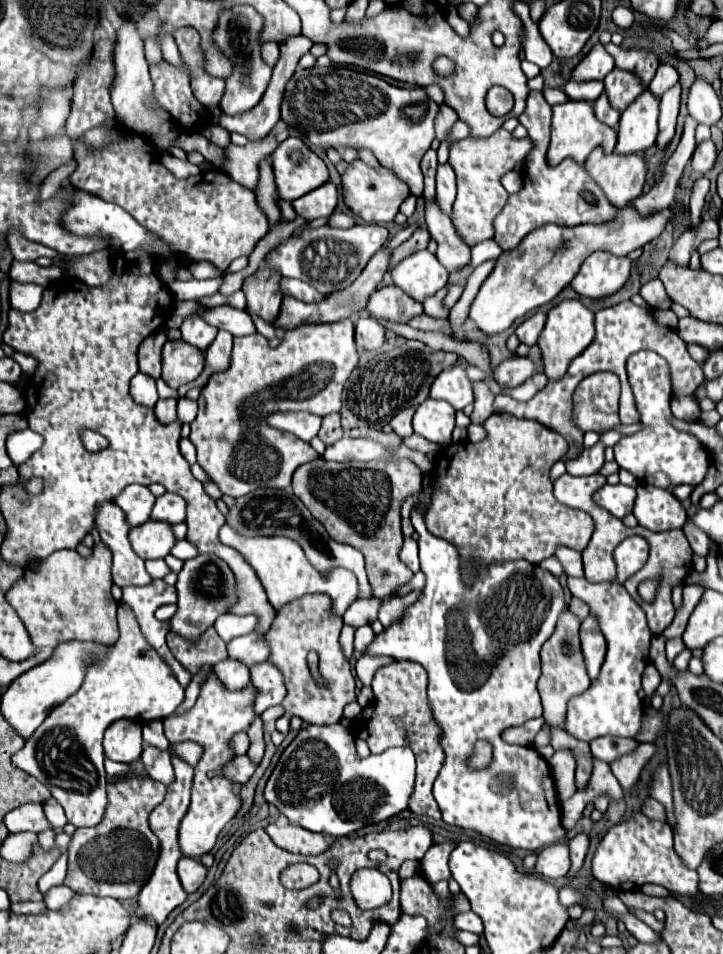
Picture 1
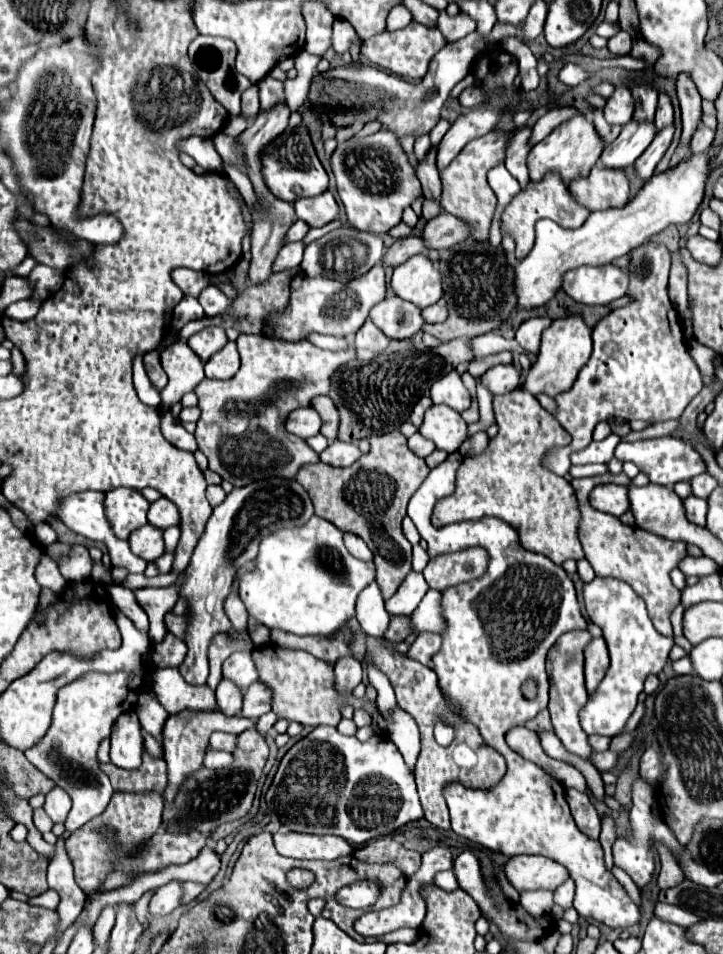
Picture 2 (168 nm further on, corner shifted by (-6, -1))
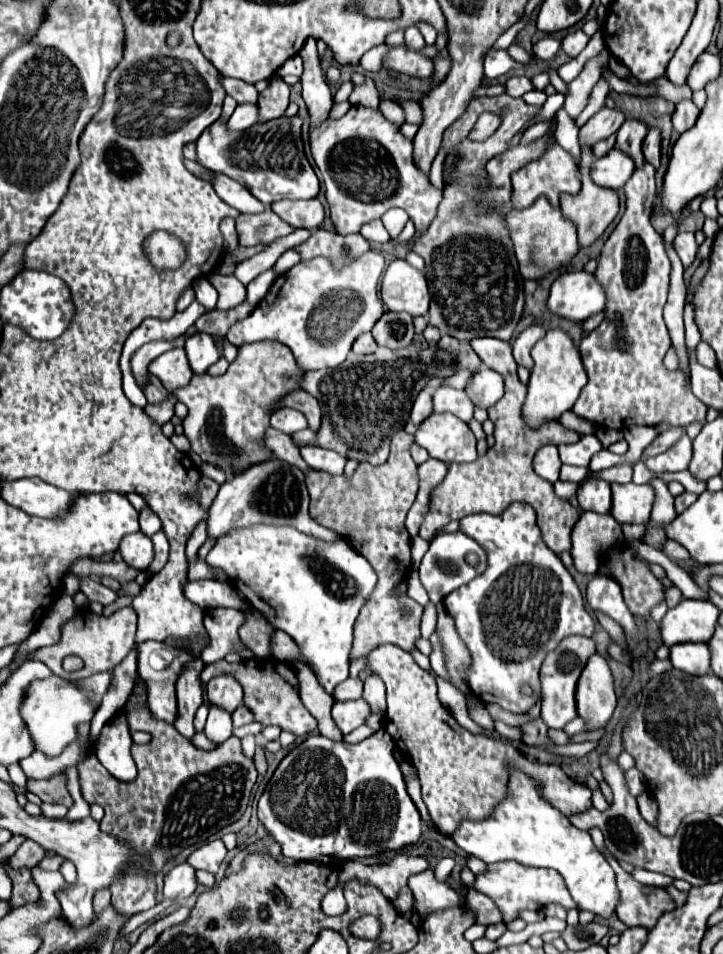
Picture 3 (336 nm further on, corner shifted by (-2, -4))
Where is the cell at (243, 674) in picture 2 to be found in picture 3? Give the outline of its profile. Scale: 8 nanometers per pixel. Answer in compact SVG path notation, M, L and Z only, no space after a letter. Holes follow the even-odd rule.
M217 675L207 683L209 703L219 705L227 711L235 711L243 703L241 683L233 675Z

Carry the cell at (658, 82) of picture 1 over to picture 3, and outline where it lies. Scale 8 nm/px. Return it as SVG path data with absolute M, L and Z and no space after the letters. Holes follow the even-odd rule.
M651 127L643 141L643 155L655 167L659 167L659 157L661 157L659 149L661 149L661 131L657 127Z

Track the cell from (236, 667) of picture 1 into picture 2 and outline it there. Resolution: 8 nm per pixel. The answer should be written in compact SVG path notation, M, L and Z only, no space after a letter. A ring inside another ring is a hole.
M225 678L219 682L215 692L217 692L217 708L225 716L237 716L241 710L243 692L237 690L237 686L233 686L233 682L225 682Z

